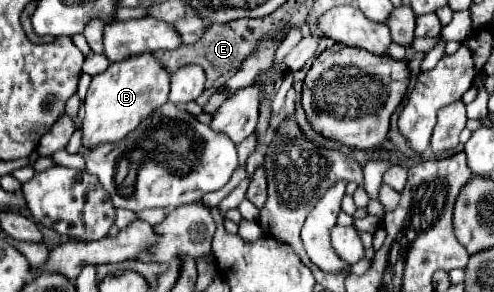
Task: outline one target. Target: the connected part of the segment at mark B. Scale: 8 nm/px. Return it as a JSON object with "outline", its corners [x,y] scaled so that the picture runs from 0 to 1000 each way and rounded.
{"outline":[[[265,188],[261,202],[225,216],[209,250],[192,257],[172,339],[168,497],[192,503],[196,490],[229,490],[253,476],[281,435],[289,401],[302,401],[318,366],[342,346],[342,243],[310,188]]]}

